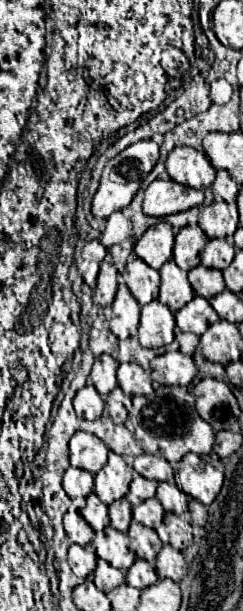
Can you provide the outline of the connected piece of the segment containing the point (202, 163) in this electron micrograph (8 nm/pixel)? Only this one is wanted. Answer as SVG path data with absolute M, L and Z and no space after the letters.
M179 146L169 152L167 172L175 182L201 190L209 188L215 180L215 168L209 158L191 146Z

